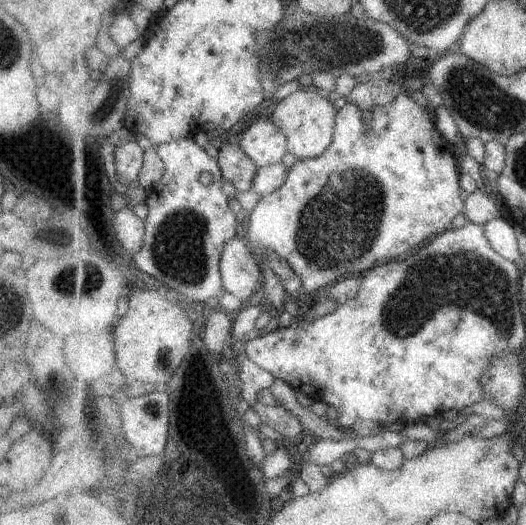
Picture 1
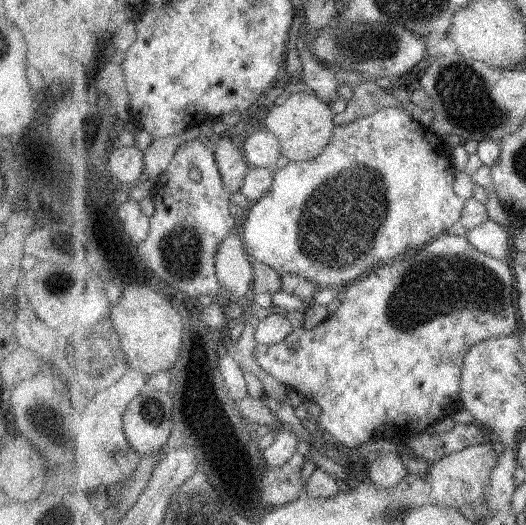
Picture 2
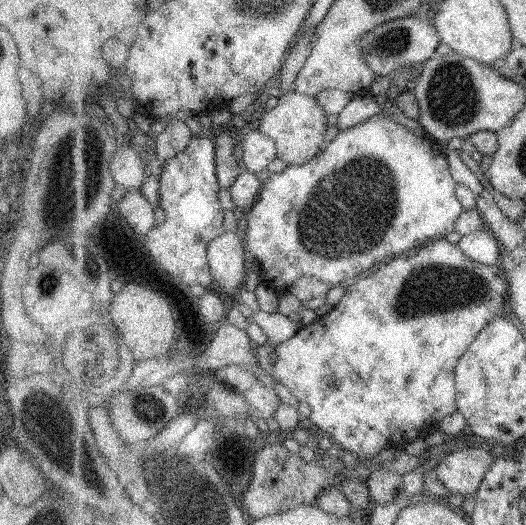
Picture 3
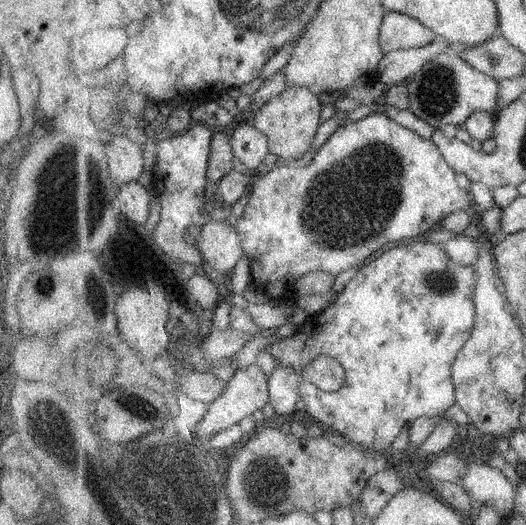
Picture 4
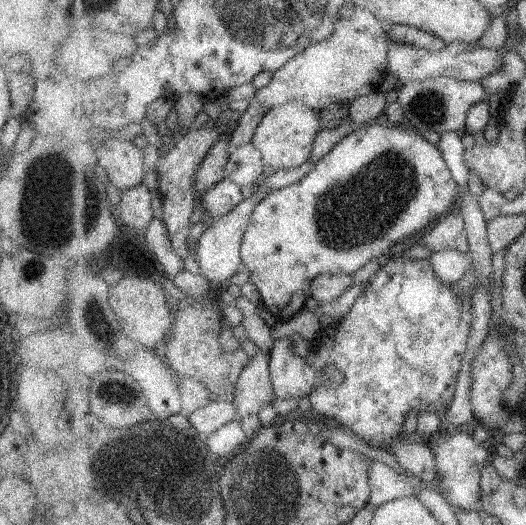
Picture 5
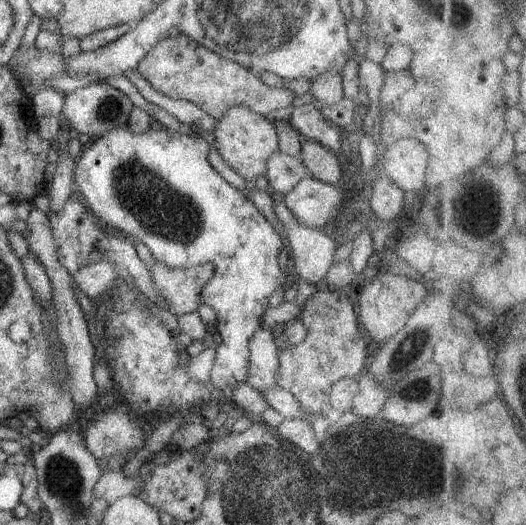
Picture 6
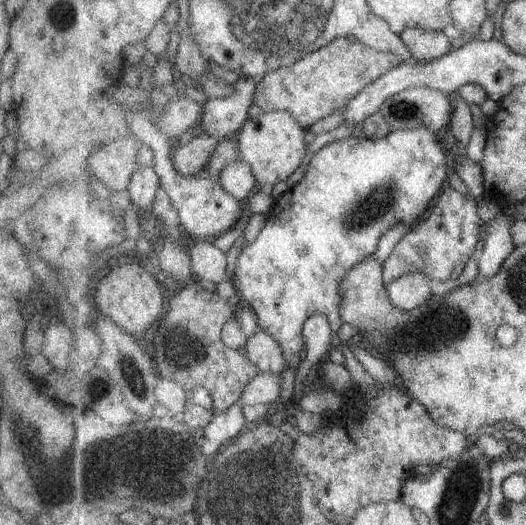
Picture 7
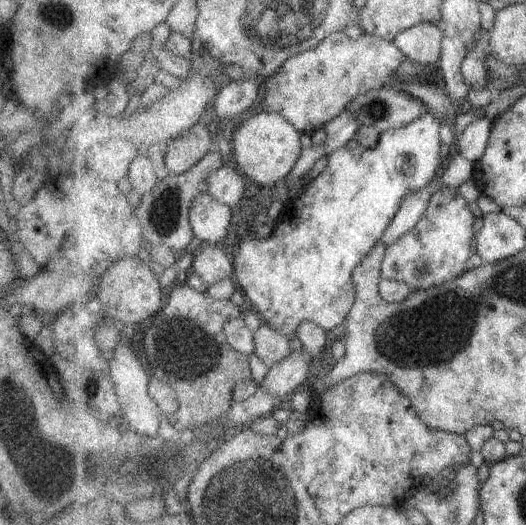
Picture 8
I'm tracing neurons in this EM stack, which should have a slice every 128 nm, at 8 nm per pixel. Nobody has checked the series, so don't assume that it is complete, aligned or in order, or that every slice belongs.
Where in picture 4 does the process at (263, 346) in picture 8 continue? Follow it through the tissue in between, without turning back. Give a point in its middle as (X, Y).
(249, 390)

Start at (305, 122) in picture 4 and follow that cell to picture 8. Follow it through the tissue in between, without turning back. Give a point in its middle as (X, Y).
(267, 147)

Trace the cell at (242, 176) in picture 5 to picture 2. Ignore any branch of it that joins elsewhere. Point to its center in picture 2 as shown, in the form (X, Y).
(263, 149)

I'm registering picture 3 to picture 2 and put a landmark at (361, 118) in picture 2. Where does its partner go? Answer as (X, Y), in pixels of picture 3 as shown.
(361, 118)

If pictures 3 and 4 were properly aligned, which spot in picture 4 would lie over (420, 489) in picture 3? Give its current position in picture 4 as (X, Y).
(417, 482)

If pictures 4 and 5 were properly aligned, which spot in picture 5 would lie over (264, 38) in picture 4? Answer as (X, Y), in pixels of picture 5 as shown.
(267, 45)

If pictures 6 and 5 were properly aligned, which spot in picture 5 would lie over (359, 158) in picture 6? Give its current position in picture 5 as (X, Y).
(166, 158)

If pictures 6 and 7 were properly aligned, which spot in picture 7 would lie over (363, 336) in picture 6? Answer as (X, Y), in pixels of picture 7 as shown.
(162, 336)

